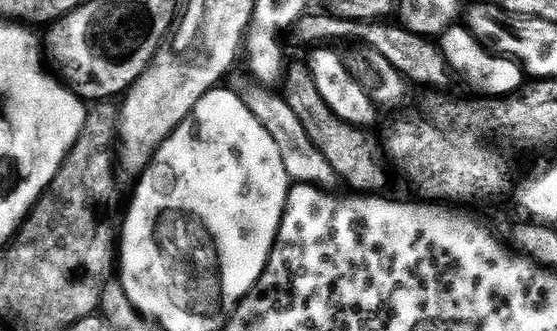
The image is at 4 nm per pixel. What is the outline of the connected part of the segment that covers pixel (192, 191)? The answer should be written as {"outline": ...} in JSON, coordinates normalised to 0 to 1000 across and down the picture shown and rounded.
{"outline":[[[400,266],[361,293],[345,341],[314,384],[311,405],[318,414],[318,480],[285,480],[282,462],[275,474],[275,486],[318,486],[307,492],[307,505],[314,498],[314,523],[289,523],[314,541],[307,553],[300,547],[303,571],[278,571],[278,631],[285,637],[285,650],[275,674],[275,722],[278,734],[285,734],[285,722],[293,716],[311,716],[307,698],[318,656],[332,662],[332,674],[339,680],[354,674],[361,686],[357,698],[386,698],[393,710],[393,746],[404,807],[404,891],[411,897],[411,924],[424,934],[427,915],[461,864],[479,807],[512,647],[522,544],[496,420],[433,308],[424,278],[409,269],[409,281]]]}

